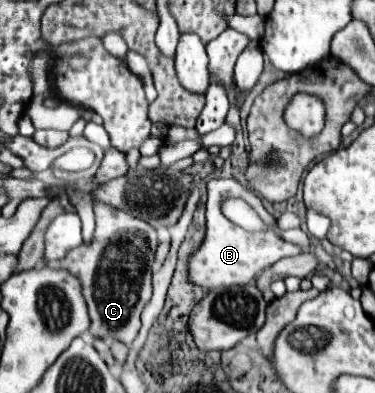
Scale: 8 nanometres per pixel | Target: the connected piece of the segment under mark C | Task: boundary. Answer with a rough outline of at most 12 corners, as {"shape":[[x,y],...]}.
{"shape":[[96,204],[76,276],[90,334],[132,344],[152,296],[156,230]]}

